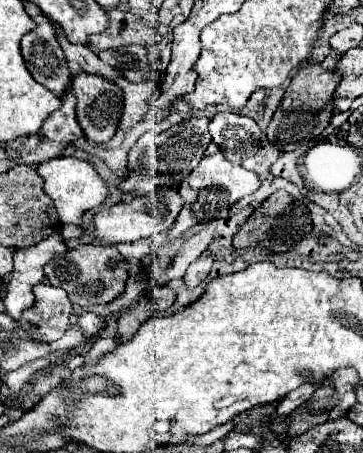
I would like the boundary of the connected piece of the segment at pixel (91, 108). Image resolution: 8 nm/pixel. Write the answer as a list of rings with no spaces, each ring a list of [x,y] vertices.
[[[83,72],[73,78],[71,90],[77,96],[77,120],[79,120],[83,134],[85,134],[85,140],[95,146],[99,146],[101,142],[109,142],[117,132],[121,112],[123,112],[121,88],[109,80],[103,80],[101,76],[93,76],[93,74]]]

